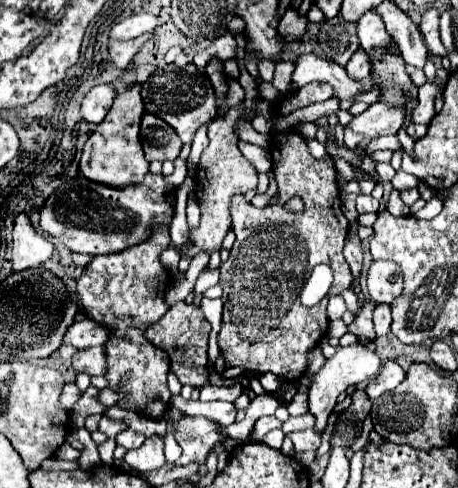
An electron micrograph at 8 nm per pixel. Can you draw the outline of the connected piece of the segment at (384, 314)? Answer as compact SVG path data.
M376 305L376 309L374 309L374 327L376 327L378 335L384 335L384 333L390 331L390 321L392 321L390 307L388 305Z

